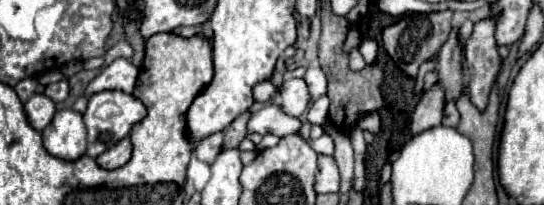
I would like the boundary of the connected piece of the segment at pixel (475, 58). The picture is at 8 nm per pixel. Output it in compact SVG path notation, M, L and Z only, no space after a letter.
M485 18L475 24L473 34L465 46L467 68L469 68L469 96L471 102L485 110L491 84L495 82L501 70L501 58L495 44L495 22Z

